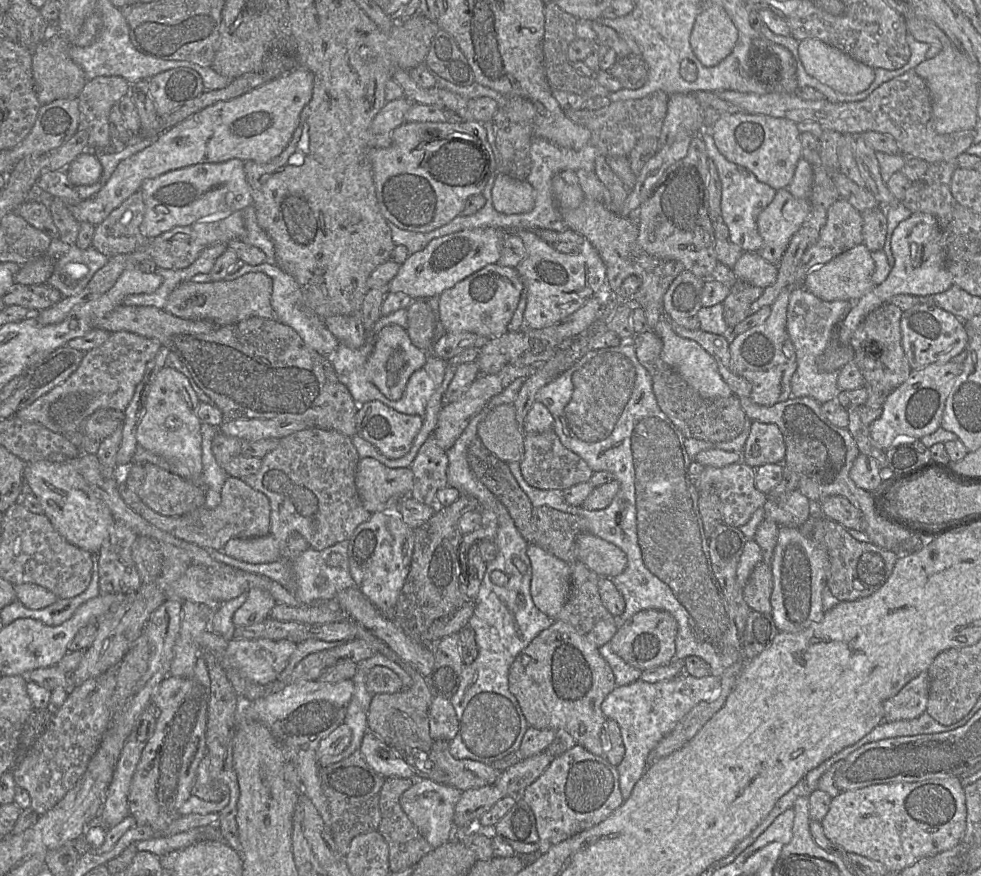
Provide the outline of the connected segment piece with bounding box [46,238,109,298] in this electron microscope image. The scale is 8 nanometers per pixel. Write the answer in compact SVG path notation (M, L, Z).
M59 238L52 239L46 254L54 262L54 271L47 281L47 284L61 292L63 297L76 296L87 286L94 274L104 267L109 257L99 252L93 246L87 249L80 249L76 244L69 245Z

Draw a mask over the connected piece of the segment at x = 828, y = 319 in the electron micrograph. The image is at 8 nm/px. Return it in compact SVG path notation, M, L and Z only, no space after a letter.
M796 285L791 289L786 328L793 343L797 361L797 369L791 379L791 397L811 397L823 404L838 396L840 392L837 386L839 371L819 371L816 359L830 344L833 327L845 318L853 303L844 300L821 300L803 286Z

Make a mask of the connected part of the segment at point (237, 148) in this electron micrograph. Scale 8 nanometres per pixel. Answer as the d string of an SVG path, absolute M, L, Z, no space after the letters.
M297 67L237 98L208 106L160 133L147 147L122 160L107 183L93 197L69 205L79 222L102 223L142 183L169 171L201 163L221 163L233 158L268 163L289 144L299 124L300 113L311 100L314 75Z

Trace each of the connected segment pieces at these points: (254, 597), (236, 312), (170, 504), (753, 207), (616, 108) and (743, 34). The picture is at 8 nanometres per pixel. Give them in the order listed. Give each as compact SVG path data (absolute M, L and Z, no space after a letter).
M250 587L247 594L246 601L233 615L236 627L250 626L266 620L276 605L272 595L265 590Z
M262 272L247 273L234 280L189 281L170 293L164 309L182 319L208 320L218 325L236 324L252 317L276 320L271 304L272 291L272 279Z
M152 463L144 468L144 482L137 494L156 513L180 516L205 506L204 491L197 483Z
M709 129L698 134L706 144L708 158L715 163L722 183L721 212L729 229L730 239L744 252L757 252L763 245L757 229L757 217L772 202L777 190L759 181L749 169L729 161L717 148Z
M656 91L644 98L611 101L600 109L567 109L565 114L573 122L586 127L590 131L590 144L597 148L600 155L626 156L630 154L641 138L658 138L667 112L669 95Z
M736 23L738 40L731 52L716 66L705 66L697 57L694 63L698 69L696 80L690 84L692 92L695 91L725 91L747 92L756 94L769 93L765 85L752 76L749 66L749 50L754 39L761 36L750 24Z

